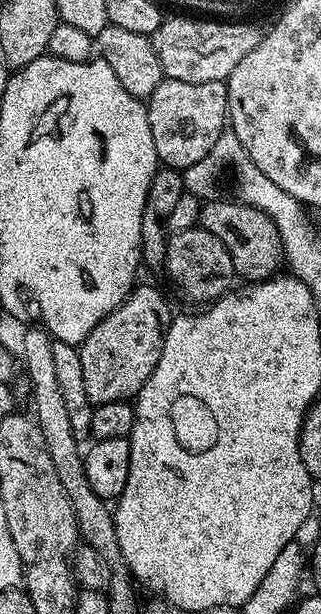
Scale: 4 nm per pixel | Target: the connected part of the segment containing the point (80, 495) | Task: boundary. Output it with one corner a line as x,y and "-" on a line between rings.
35,328
35,330
30,330
26,335
22,338
22,354
20,350
20,358
26,361
26,378
30,381
30,398
34,401
34,410
32,409
32,417
35,422
38,423
38,427
40,428
40,432
44,432
44,444
48,448
48,456
52,456
52,465
56,467
56,476
60,476
60,484
64,487
64,492
68,492
68,500
72,500
72,512
76,516
76,520
78,521
78,536
79,539
85,545
88,545
92,548
92,552
96,552
97,554
101,554
103,556
118,556
120,555
120,544
116,540
116,524
114,523
114,512
111,506
111,503
107,501
105,498
101,498
100,496
96,496
96,492
92,492
92,484
88,484
88,475
84,472
84,450
83,447
78,447
80,445
80,439
72,432
72,424
68,421
68,408
64,405
64,396
60,393
60,384
56,381
56,372
54,371
54,365
52,361
52,344
55,339
51,338
49,334
46,333
45,330
41,328

